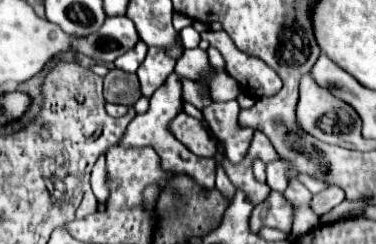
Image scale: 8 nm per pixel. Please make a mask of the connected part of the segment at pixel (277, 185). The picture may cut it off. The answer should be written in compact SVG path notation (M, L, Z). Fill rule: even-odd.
M284 159L274 161L274 163L268 163L268 169L266 169L268 181L266 181L266 183L270 185L270 189L282 193L282 191L288 187L288 179L286 179L286 171L288 171L288 169L292 169L292 167L290 167L290 163L284 161Z

